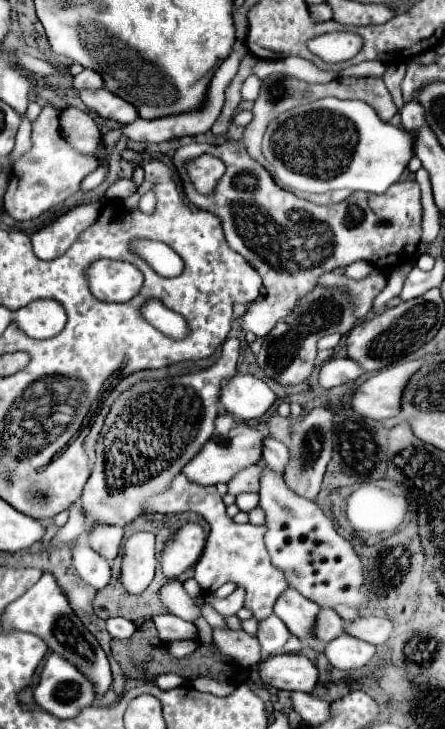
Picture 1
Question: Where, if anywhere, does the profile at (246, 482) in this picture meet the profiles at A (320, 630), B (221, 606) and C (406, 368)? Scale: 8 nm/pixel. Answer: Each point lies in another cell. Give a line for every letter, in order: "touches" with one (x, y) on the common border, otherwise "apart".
A: apart
B: apart
C: apart

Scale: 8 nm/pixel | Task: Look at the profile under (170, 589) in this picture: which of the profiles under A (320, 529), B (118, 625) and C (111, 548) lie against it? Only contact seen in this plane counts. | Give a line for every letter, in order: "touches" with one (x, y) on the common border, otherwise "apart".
A: apart
B: apart
C: apart

